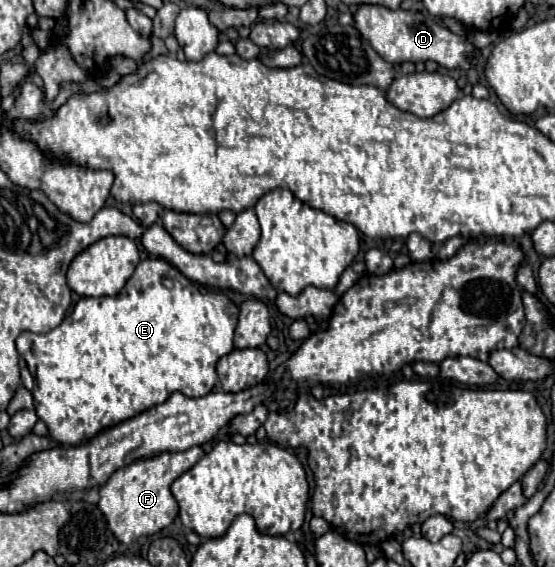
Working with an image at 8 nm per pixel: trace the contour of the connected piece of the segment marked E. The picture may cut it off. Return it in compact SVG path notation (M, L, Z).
M148 258L140 262L118 296L82 298L60 326L46 334L22 332L16 338L16 347L36 380L32 396L38 418L48 426L54 442L72 446L166 402L174 392L184 392L190 398L210 394L218 380L218 360L234 350L238 312L238 306L228 296L218 292L204 294L168 260Z

